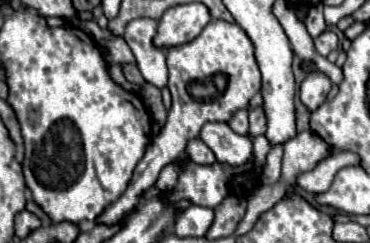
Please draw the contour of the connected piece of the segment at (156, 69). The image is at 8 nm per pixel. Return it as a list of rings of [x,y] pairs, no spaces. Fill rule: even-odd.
[[[134,19],[128,23],[124,37],[136,57],[136,65],[142,77],[154,87],[162,89],[168,83],[168,69],[164,49],[154,45],[156,29],[158,29],[156,19]]]

